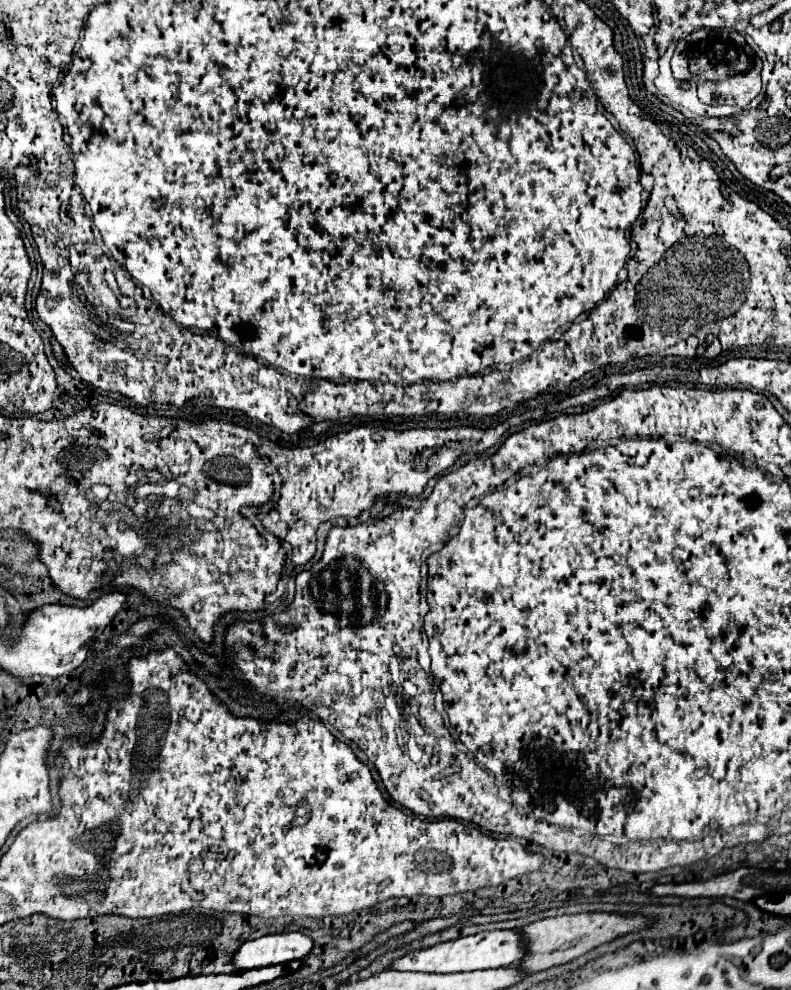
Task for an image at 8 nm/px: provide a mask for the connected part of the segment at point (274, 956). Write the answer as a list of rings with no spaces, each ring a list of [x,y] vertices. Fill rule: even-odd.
[[[270,934],[244,942],[232,954],[232,964],[236,970],[290,964],[292,960],[302,960],[310,952],[310,948],[312,940],[304,934]]]

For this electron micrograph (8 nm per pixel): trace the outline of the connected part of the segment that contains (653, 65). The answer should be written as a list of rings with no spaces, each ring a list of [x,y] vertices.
[[[644,58],[644,70],[643,70],[643,82],[648,88],[648,92],[656,94],[656,86],[654,86],[654,80],[658,76],[658,62]]]

